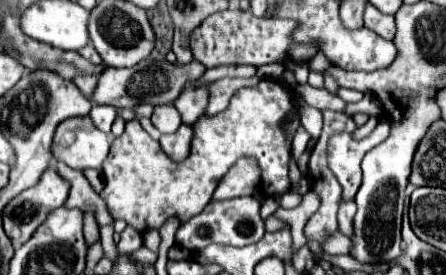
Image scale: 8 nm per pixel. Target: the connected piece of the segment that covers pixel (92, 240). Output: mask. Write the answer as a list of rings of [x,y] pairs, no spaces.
[[[85,214],[85,226],[83,226],[83,234],[85,234],[87,248],[91,248],[93,244],[97,244],[97,240],[99,240],[99,226],[95,224],[93,214]]]

